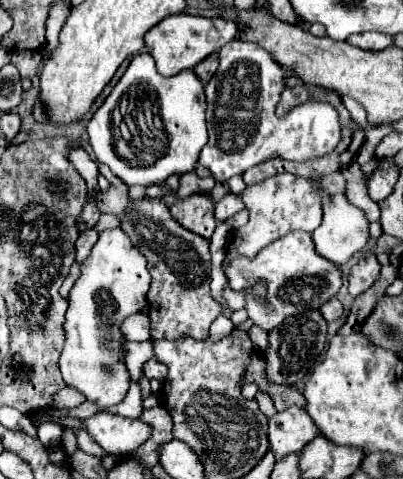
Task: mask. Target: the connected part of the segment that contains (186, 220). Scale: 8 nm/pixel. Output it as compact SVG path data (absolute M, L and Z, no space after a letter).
M200 192L192 194L190 198L176 200L170 206L170 214L176 222L194 234L200 234L202 238L210 238L218 226L218 220L214 218L214 200L210 194Z

